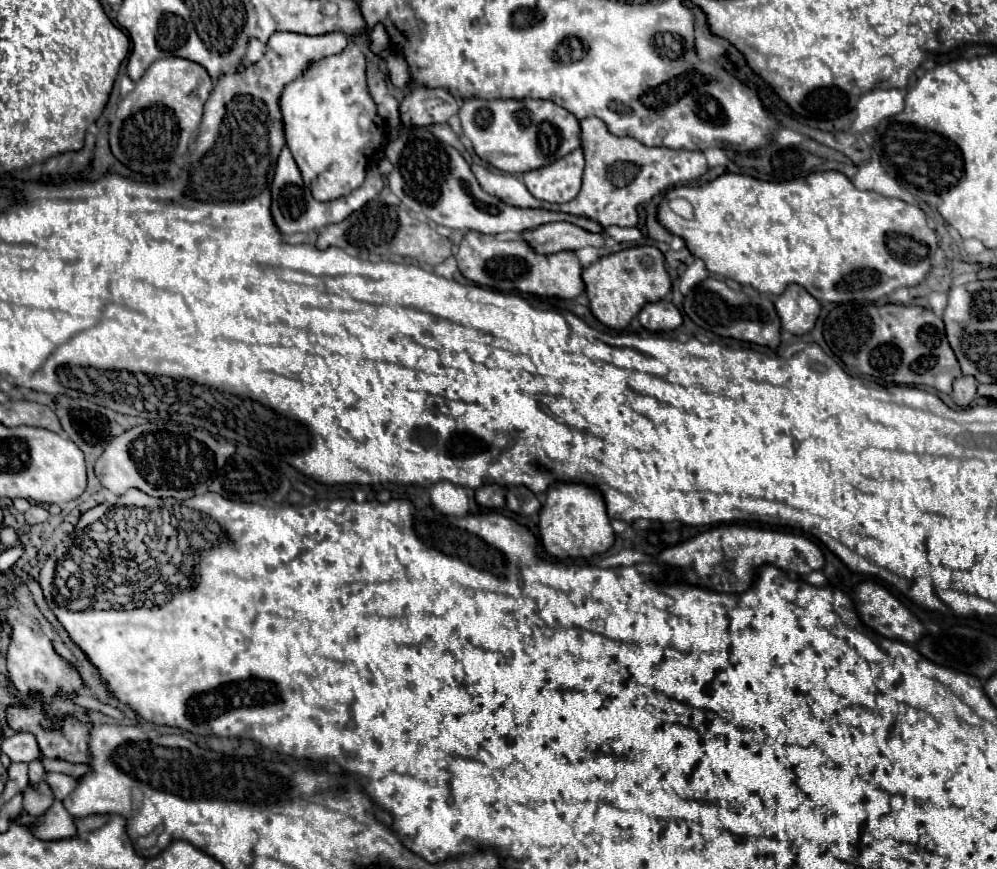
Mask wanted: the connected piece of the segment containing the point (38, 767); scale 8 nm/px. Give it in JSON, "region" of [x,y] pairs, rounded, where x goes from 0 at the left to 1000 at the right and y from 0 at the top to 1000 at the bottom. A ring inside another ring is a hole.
{"region":[[[39,876],[29,878],[29,901],[31,901],[31,903],[37,903],[37,901],[41,901],[43,896],[45,896],[45,885],[43,885],[43,880],[41,880]]]}

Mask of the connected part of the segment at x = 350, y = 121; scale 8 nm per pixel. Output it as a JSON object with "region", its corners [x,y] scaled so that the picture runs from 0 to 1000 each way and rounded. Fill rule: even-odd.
{"region":[[[350,47],[342,61],[324,66],[320,70],[312,70],[306,84],[300,91],[286,98],[282,105],[280,123],[284,130],[288,169],[292,171],[294,183],[298,185],[304,199],[306,213],[314,220],[314,227],[318,231],[334,231],[358,217],[366,206],[368,183],[376,174],[380,174],[382,165],[387,166],[387,160],[390,160],[386,147],[388,143],[378,130],[378,121],[372,114],[368,102],[366,75],[368,75],[368,68],[364,59],[356,52],[356,47]]]}

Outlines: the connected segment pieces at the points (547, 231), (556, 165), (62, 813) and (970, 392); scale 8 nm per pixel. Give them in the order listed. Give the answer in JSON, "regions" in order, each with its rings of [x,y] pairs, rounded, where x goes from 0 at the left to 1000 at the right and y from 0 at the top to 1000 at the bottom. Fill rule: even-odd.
{"regions":[[[[575,257],[543,259],[541,264],[525,268],[525,275],[541,291],[561,291],[607,282],[607,268],[593,268]]],[[[577,171],[571,178],[525,199],[525,211],[529,217],[545,231],[551,234],[569,234],[583,217],[585,204],[585,174]]],[[[55,922],[41,940],[37,940],[35,947],[29,949],[29,956],[33,956],[33,961],[43,968],[61,968],[75,963],[77,952],[75,942],[67,936],[63,924]]],[[[962,434],[956,438],[956,452],[954,459],[962,468],[970,468],[980,455],[980,438],[978,434]]]]}

